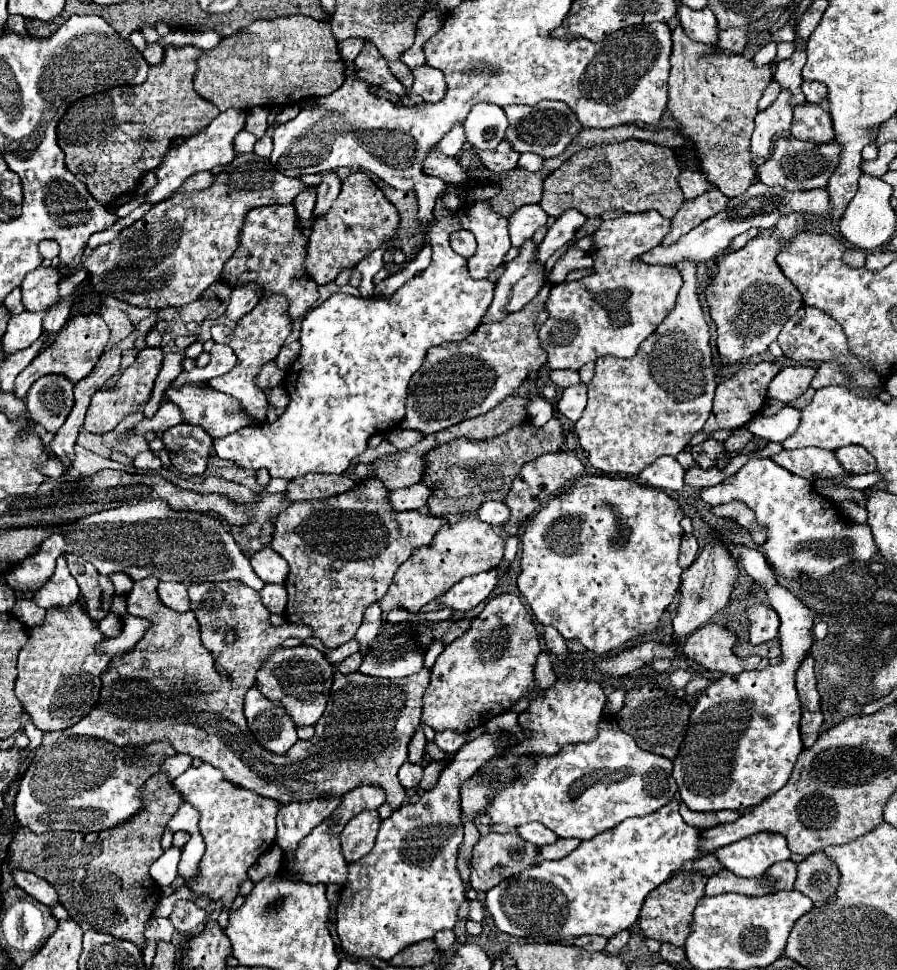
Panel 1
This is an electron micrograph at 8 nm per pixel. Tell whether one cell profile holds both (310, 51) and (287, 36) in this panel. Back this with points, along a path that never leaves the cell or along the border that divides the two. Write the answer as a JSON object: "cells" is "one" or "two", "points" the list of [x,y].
{"cells":"one","points":[[310,49]]}

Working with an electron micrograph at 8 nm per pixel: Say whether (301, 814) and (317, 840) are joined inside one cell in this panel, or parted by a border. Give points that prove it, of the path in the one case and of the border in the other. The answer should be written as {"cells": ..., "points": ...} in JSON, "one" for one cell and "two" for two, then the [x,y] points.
{"cells":"two","points":[[286,855],[292,855],[299,842],[307,834],[310,834],[311,830],[315,829],[315,826],[318,826],[325,818],[330,817]]}

